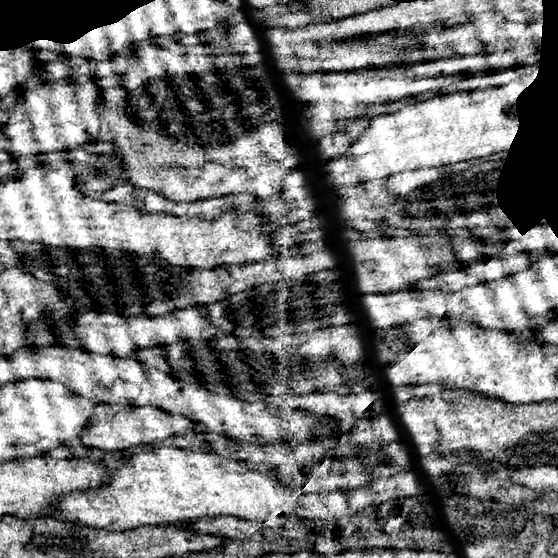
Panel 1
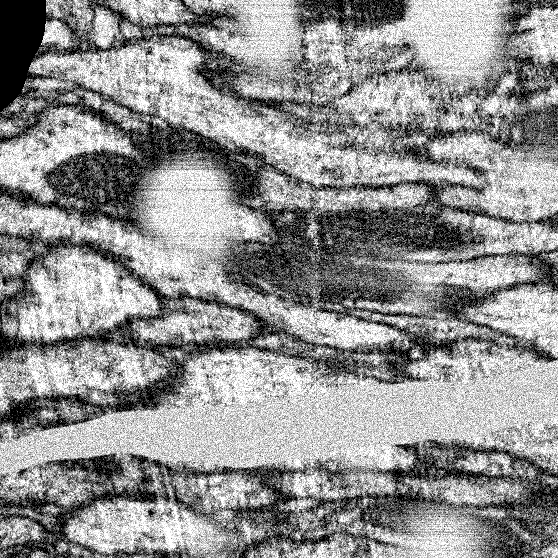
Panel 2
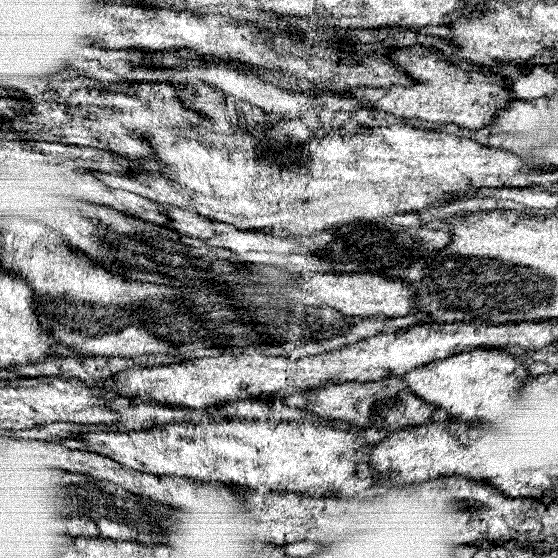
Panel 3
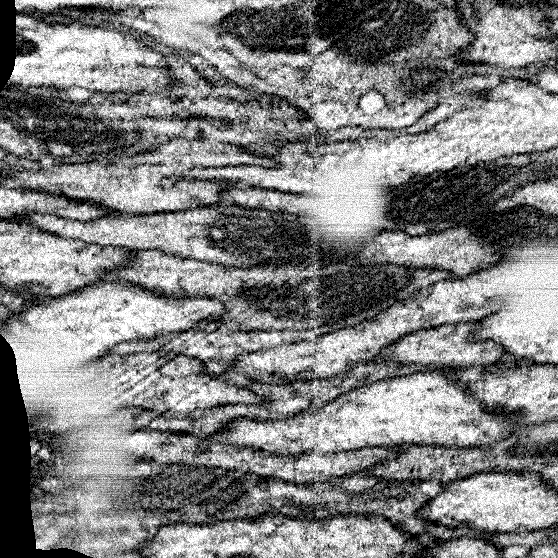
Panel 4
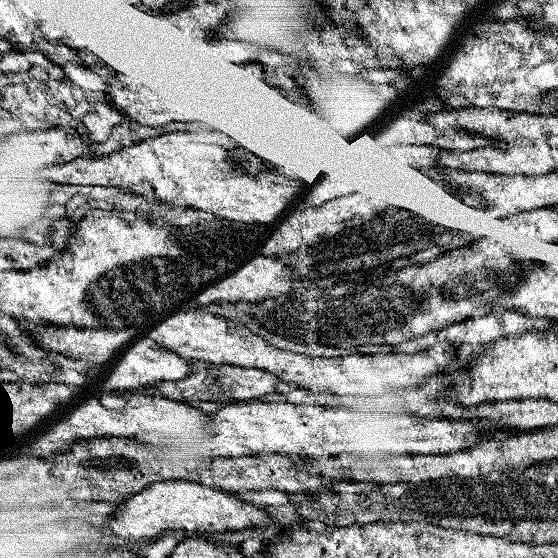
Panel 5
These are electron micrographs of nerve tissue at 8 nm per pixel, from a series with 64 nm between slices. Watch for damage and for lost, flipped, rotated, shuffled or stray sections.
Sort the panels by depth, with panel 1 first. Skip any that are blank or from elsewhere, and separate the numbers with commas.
1, 4, 2, 5, 3

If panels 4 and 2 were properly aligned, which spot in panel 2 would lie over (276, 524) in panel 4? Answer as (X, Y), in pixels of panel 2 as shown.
(333, 544)

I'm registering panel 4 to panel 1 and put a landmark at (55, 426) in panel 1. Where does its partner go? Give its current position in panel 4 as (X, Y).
(537, 336)

